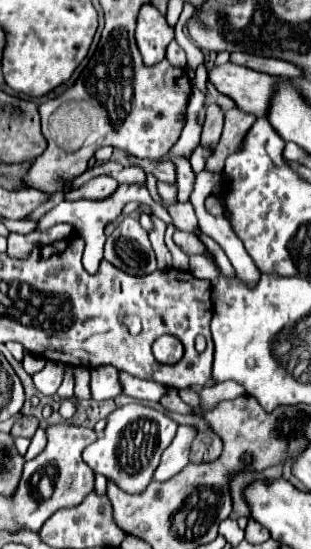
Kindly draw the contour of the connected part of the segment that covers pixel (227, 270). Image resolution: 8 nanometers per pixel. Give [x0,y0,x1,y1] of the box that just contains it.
[196,229,235,279]

